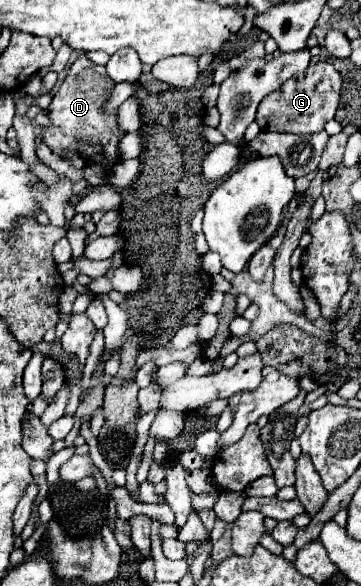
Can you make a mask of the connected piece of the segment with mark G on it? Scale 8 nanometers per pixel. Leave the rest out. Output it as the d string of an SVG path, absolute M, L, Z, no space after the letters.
M328 62L310 64L304 74L296 74L290 80L286 80L280 90L268 94L256 114L256 124L260 130L272 130L272 132L292 132L292 134L314 134L324 128L328 120L334 118L334 112L340 104L340 90L342 90L342 78Z

